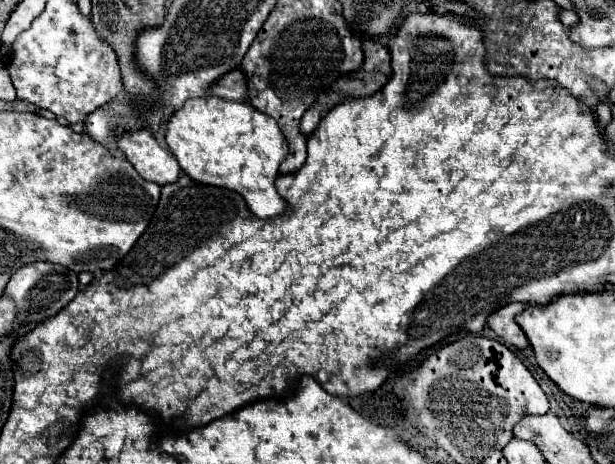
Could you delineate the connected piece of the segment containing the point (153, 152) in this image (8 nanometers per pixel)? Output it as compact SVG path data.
M149 129L119 133L117 147L133 163L137 173L141 173L143 179L147 181L153 181L157 185L167 185L179 179L181 175L177 159L155 141Z

